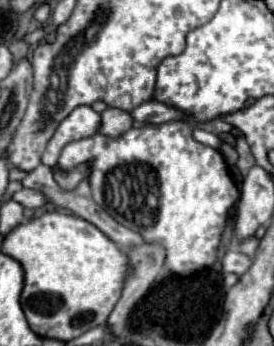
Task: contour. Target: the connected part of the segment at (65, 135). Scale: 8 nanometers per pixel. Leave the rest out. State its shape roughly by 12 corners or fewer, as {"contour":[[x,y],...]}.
{"contour":[[74,108],[56,128],[42,164],[56,166],[62,148],[98,132],[100,114]]}

